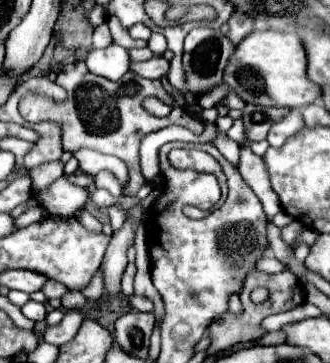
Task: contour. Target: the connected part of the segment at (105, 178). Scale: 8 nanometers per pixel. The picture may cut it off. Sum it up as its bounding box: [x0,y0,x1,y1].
[95,170,121,196]

